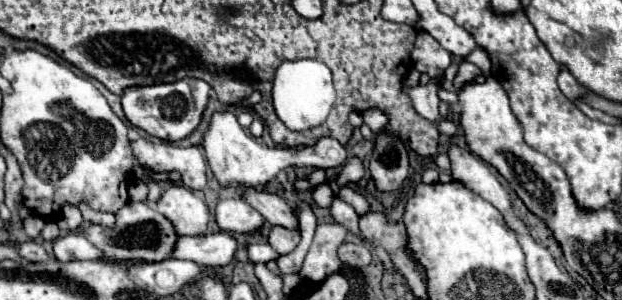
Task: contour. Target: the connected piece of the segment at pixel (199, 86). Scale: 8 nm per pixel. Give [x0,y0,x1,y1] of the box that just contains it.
[121,78,211,142]

